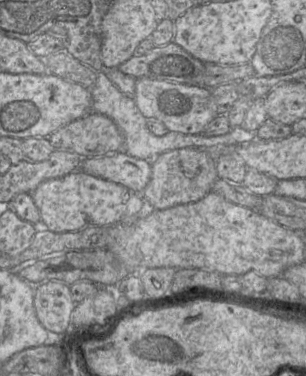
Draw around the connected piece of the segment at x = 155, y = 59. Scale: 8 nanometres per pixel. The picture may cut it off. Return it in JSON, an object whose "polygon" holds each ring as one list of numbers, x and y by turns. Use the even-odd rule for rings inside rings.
{"polygon":[[171,41,164,46,155,46,141,56,132,56,118,69,135,78,202,85,205,64]]}

